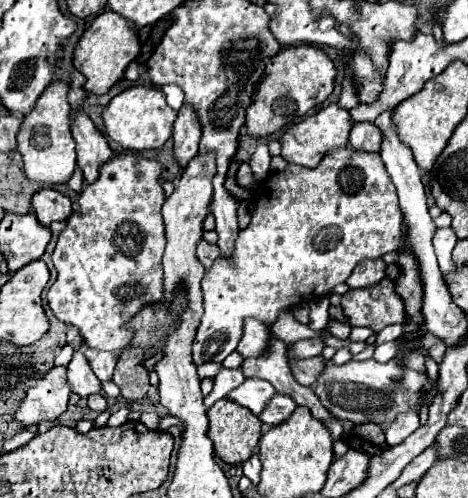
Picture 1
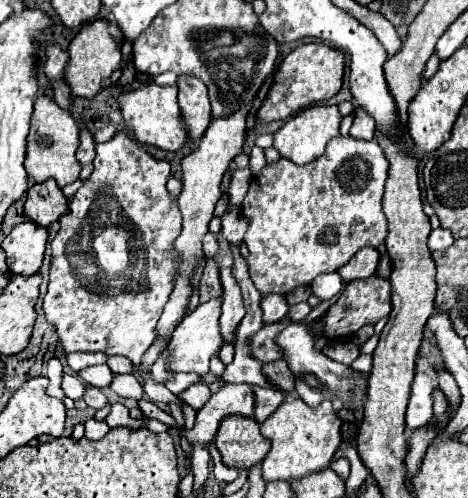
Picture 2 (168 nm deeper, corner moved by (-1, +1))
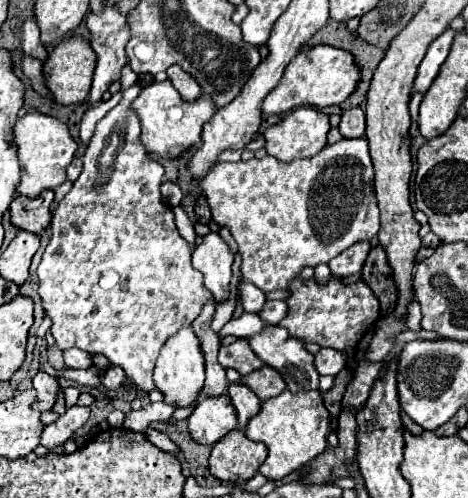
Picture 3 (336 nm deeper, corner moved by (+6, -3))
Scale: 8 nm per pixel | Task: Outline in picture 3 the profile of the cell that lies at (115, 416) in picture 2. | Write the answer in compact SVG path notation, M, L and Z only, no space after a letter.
M151 426L145 430L145 436L147 436L153 444L157 444L161 450L167 450L167 452L175 452L175 450L177 450L177 446L167 438L167 434L163 434L163 432L159 432L159 430L151 428Z

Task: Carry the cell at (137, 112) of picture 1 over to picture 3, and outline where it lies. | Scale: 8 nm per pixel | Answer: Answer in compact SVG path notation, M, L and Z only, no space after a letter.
M169 80L153 82L151 86L143 88L141 94L133 100L131 110L141 120L141 144L147 152L161 158L177 158L187 148L197 146L201 142L203 124L215 114L215 108L213 104L209 104L207 96L201 96L201 100L195 100L195 104L187 104L185 100L181 100L179 92Z

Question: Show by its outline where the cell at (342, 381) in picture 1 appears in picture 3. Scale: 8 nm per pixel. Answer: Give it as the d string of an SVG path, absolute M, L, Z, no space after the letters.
M271 326L271 328L263 330L261 334L251 336L251 338L249 338L249 344L251 344L253 352L255 352L267 366L275 368L275 370L283 376L287 388L289 388L293 394L305 392L305 390L317 390L317 386L319 386L319 372L315 370L315 362L313 362L315 358L313 358L311 352L307 352L303 340L297 340L297 338L289 336L287 330L281 328L281 326Z

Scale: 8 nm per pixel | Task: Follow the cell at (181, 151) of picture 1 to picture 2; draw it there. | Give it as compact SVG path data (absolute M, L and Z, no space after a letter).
M178 76L178 104L184 116L184 124L188 128L190 140L202 138L210 124L210 102L208 102L208 90L196 76Z

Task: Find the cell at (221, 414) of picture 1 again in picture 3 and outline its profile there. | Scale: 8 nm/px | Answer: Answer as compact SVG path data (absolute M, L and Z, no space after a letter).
M231 430L211 450L209 470L223 482L249 480L259 464L263 464L267 448L261 442L253 442L243 430Z

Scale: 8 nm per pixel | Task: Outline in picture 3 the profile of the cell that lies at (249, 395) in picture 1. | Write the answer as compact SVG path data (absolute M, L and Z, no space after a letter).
M227 394L207 396L197 402L193 414L187 418L189 434L197 444L213 446L227 432L237 428L237 412Z

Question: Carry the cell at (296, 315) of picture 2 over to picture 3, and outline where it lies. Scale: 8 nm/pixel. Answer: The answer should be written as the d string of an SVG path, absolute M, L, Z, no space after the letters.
M267 302L259 312L259 316L269 324L279 324L287 316L287 310L289 308L285 302Z

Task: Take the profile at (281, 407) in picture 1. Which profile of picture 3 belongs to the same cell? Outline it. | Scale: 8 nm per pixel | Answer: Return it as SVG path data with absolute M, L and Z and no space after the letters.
M229 384L227 394L237 410L239 430L245 430L247 422L261 410L261 400L245 384Z

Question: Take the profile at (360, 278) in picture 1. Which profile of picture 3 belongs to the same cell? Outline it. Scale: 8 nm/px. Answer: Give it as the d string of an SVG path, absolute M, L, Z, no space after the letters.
M361 242L361 244L353 244L353 248L347 248L345 252L341 252L341 256L337 256L329 262L333 276L343 278L343 276L351 276L351 274L361 274L361 268L365 266L369 250L371 250L369 242Z

